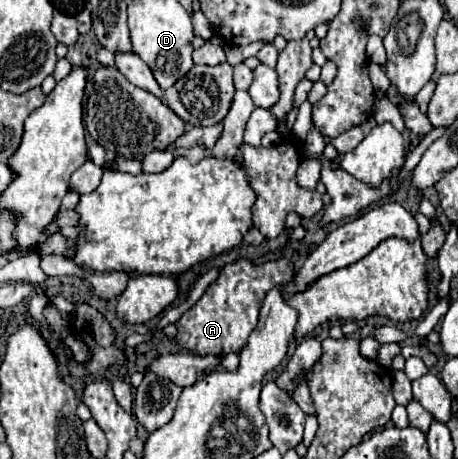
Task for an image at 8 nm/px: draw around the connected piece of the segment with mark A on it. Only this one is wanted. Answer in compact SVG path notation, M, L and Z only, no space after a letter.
M280 257L256 267L248 259L238 259L224 265L220 277L208 285L204 295L176 321L176 327L180 323L178 345L198 355L240 353L240 349L248 343L248 335L256 329L266 293L272 287L288 283L288 261L290 259Z

